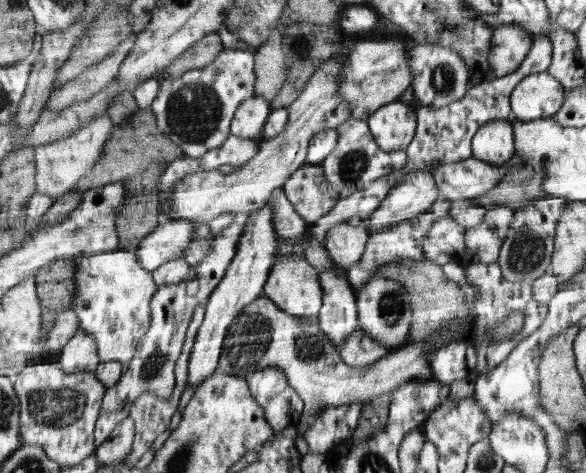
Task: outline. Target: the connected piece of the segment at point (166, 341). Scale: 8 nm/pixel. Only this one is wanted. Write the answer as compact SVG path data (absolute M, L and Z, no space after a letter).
M248 213L237 215L231 226L216 234L210 253L199 265L191 267L191 272L183 278L183 282L175 286L161 286L157 289L151 302L151 328L140 340L139 350L130 359L127 371L122 373L119 381L113 387L108 388L104 394L99 417L94 427L94 442L97 446L109 439L117 424L130 416L130 407L144 391L160 400L167 400L173 394L176 386L174 369L185 344L185 335L193 316L193 310L199 305L206 308L210 294L225 277L235 257L236 245L243 233L247 218Z

